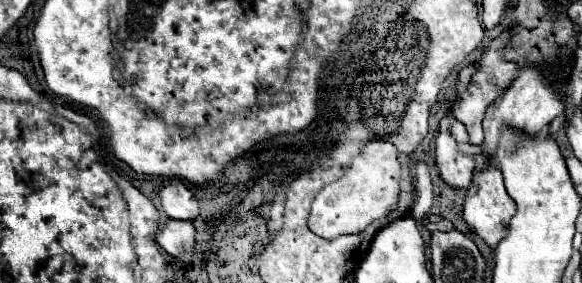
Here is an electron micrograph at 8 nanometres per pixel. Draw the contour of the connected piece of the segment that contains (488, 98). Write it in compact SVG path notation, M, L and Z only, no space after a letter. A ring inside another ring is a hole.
M505 30L501 36L497 36L495 40L489 42L489 46L485 48L481 60L479 60L479 66L477 66L477 74L473 76L471 84L465 88L465 92L459 94L459 98L453 102L453 116L463 122L469 130L469 142L471 144L481 144L483 142L483 128L481 128L481 122L483 122L483 114L487 110L489 104L493 104L493 100L515 80L517 72L519 72L519 66L517 64L511 64L511 62L505 62L503 60L503 48L505 44L509 42L511 38L511 30Z

